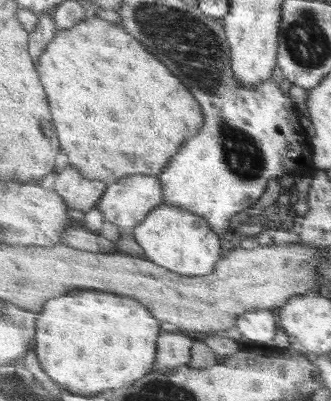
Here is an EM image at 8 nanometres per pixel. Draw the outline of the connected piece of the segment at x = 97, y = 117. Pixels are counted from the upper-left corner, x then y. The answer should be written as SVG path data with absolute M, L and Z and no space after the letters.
M88 18L73 29L60 31L53 44L46 50L46 55L42 55L38 69L42 69L42 81L46 81L46 91L50 93L50 101L54 105L54 119L58 125L58 133L62 133L64 151L70 155L72 165L80 167L82 173L86 173L86 177L91 180L105 181L111 186L130 175L159 176L165 172L164 169L172 161L172 157L176 157L180 153L180 149L185 148L184 143L188 143L192 137L196 137L206 125L206 114L202 105L192 95L192 91L182 83L182 79L176 77L156 55L152 55L146 49L146 45L142 45L142 41L138 41L134 35L130 35L124 27L106 21L106 19Z

